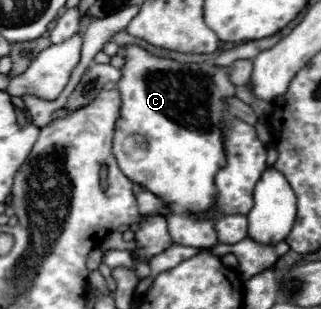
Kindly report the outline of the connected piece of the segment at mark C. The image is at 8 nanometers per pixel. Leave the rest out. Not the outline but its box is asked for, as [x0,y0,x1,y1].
[114,46,234,248]

